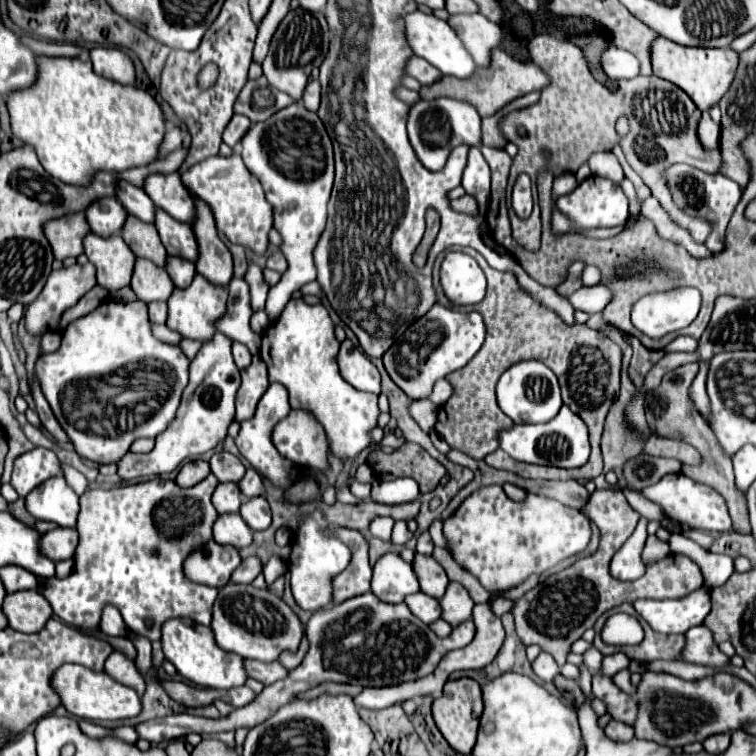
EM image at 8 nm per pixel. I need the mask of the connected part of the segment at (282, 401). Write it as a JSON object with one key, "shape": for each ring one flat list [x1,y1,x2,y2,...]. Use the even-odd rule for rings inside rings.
{"shape":[[271,383,269,389,265,391,265,395,261,397,261,401,257,403,257,409,255,409,255,415,247,421,241,423,241,429,235,437,235,445,239,449,239,453,249,461,251,467,255,467,273,487,279,487,279,489,287,489,289,485,293,485,291,481,291,471,293,469,301,469,297,463,291,463,289,459,281,457,279,451,275,449,273,441,271,441,271,433,273,433,273,427,287,417,287,413,291,411,289,407,289,401,287,401,287,393,285,393,285,387,283,385,277,385,277,383]]}

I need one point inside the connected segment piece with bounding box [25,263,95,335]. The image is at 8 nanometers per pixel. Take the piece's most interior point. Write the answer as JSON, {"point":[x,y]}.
{"point":[65,286]}

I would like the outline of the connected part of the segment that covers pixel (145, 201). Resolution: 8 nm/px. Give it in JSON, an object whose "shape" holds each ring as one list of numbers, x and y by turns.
{"shape":[[119,181,117,183,117,199,127,209,127,213,139,217,145,223,153,223,155,205,141,187,135,187,127,181]]}

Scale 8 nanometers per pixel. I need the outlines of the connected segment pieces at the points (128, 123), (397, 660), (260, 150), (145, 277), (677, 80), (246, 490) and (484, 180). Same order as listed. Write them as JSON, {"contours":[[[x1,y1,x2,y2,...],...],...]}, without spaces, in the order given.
{"contours":[[[37,55,35,61,37,61,37,79,35,79,35,83,29,85,27,89,19,89,19,91,9,93,7,95,7,109,9,109,9,115,11,115,13,135,35,149,35,153,39,157,39,163,43,165,43,169,49,175,53,175,53,177,57,177,65,183,71,183,71,185,87,185,89,177,99,169,121,173,125,169,141,167,141,165,147,165,147,163,157,159,157,149,159,149,159,143,163,141,163,135,165,135,165,119,163,119,163,113,161,113,157,101,147,91,143,91,139,87,133,87,133,85,121,85,117,81,107,81,105,77,93,73,91,61,81,61,79,57,43,57,43,55]],[[369,591,353,599,347,599,341,605,331,605,321,611,315,611,305,631,311,645,301,665,291,669,285,679,275,681,275,685,267,685,259,695,255,695,255,699,249,705,233,709,227,717,219,719,195,717,189,713,157,717,135,725,135,731,141,739,159,743,165,739,181,739,187,733,217,735,221,731,235,731,239,727,251,729,263,723,279,707,297,699,299,693,305,693,307,689,317,687,325,681,353,683,361,687,385,687,403,681,415,681,433,673,433,669,445,653,469,645,469,641,473,641,475,635,475,625,473,621,465,621,459,627,455,627,449,637,439,639,425,623,417,621,417,617,413,617,413,613,405,609,405,603,383,603]],[[289,105,271,115,267,121,255,123,245,133,241,139,241,155,247,169,257,175,265,187,269,187,283,209,275,215,275,229,283,237,281,251,289,267,281,281,270,288,265,304,269,319,275,321,293,291,317,277,313,249,327,221,327,201,333,187,333,147,317,113,307,111,303,105]],[[135,259,131,289,141,301,149,303,149,301,167,301,175,285,165,273,165,269,153,265,149,259]],[[655,37,651,43,653,75,667,79,667,81,675,83,677,87,681,87,701,111,707,111,713,103,717,103,725,95,725,89,729,89,729,85,733,81,737,63,739,63,739,55,733,53,733,49,681,47,665,37]],[[247,469,243,479,239,481,239,489,243,493,243,497,251,499,257,495,265,495,265,487,263,487,263,479,255,469]],[[469,147,469,163,465,167,461,185,467,195,475,197,481,213,487,209,489,203,489,181,491,181,489,165,485,163,479,147]]]}

